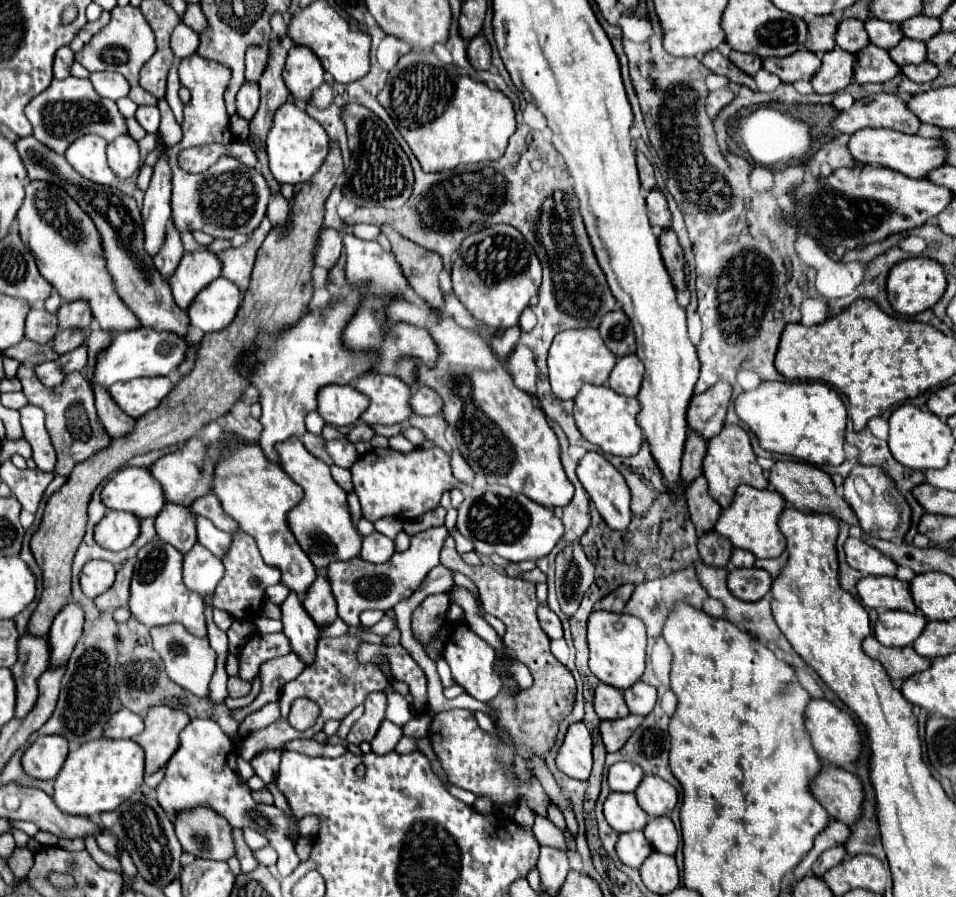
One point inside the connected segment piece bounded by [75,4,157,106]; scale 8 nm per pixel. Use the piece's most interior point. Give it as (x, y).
(124, 45)

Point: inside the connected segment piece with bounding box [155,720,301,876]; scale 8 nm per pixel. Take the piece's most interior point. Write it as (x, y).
(203, 771)

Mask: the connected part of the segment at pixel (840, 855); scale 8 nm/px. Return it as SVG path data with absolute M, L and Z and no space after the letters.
M833 846L833 848L825 850L825 852L815 860L815 864L813 864L813 874L821 878L827 870L831 870L831 868L837 866L839 862L843 862L845 854L847 854L847 852L845 852L845 846Z

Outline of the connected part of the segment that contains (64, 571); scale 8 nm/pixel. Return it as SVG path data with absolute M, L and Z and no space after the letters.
M333 140L329 144L329 154L321 170L309 182L295 184L295 196L291 200L289 212L291 216L287 218L287 222L273 226L267 238L263 240L251 272L251 286L243 296L243 306L239 308L235 322L231 322L227 330L205 334L199 344L193 370L179 378L175 390L171 390L171 394L167 394L167 398L155 410L137 418L135 430L129 436L113 440L105 450L101 450L87 462L75 466L67 482L47 500L39 530L31 538L33 558L43 572L43 592L35 612L29 618L27 634L39 634L41 638L47 636L55 614L59 614L63 604L71 600L71 562L85 534L87 502L93 490L109 474L121 470L131 458L147 454L151 450L163 450L177 442L185 442L197 436L207 422L219 420L223 414L227 414L239 400L241 388L247 386L247 380L237 374L235 362L243 354L253 350L257 330L265 328L273 334L279 334L303 316L313 296L311 272L315 268L315 250L319 242L319 232L323 230L325 202L335 186L335 180L341 174L343 174L341 150L339 144Z

